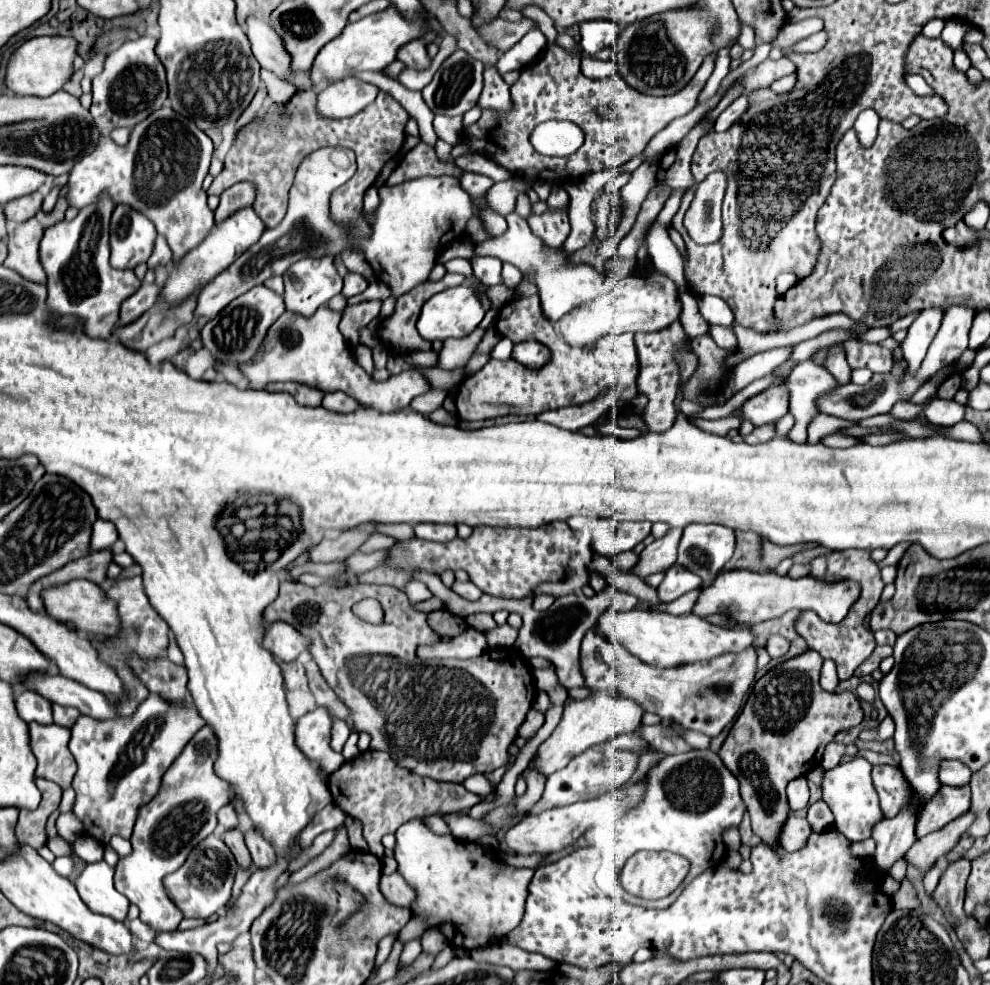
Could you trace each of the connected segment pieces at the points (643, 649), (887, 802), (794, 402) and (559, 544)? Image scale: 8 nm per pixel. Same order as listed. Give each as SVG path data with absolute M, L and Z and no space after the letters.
M606 610L598 624L594 626L598 634L608 638L612 644L618 644L626 648L632 656L640 658L642 662L648 662L650 666L680 666L688 662L700 662L708 658L716 658L718 654L726 652L740 652L748 648L754 642L754 634L750 626L744 628L722 628L706 622L704 618L696 614L684 614L674 616L668 612L658 610Z
M874 766L872 768L874 788L880 796L880 806L886 818L892 818L900 812L900 808L912 798L904 776L894 766Z
M806 360L790 372L786 386L790 392L790 414L796 420L788 438L792 442L804 444L807 440L808 424L818 414L818 398L836 390L840 384L826 368L820 368L812 360Z
M572 516L570 518L578 518L578 520L582 520L582 522L576 522L576 524L574 524L574 522L572 522L572 524L566 524L566 522L552 522L552 524L542 526L542 528L510 528L510 526L508 526L508 528L492 528L492 526L476 526L470 538L466 538L466 540L462 540L462 538L454 538L454 540L450 540L448 544L436 544L436 542L428 542L428 540L412 538L412 540L408 540L408 542L404 542L404 544L396 544L396 546L392 546L388 564L396 564L398 568L402 568L402 570L406 570L406 572L412 572L414 568L416 568L416 570L436 572L436 574L440 574L440 572L446 570L446 568L450 568L450 570L466 570L466 572L470 574L470 580L472 580L472 582L474 582L482 592L486 592L486 594L500 596L500 598L524 598L524 596L530 596L530 594L532 594L532 588L538 586L540 582L558 582L558 580L568 580L568 578L572 578L572 576L586 574L588 564L592 561L592 558L594 558L594 554L598 554L598 552L594 552L592 549L592 522L598 518L586 518L586 516Z

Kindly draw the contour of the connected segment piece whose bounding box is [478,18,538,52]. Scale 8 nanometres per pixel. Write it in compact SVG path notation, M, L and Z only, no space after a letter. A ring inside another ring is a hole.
M496 18L492 24L478 28L478 34L482 40L496 46L500 52L506 52L506 50L510 50L510 46L516 40L520 40L526 32L530 32L534 28L538 28L538 24L530 18L522 18L518 22L508 22L508 20Z

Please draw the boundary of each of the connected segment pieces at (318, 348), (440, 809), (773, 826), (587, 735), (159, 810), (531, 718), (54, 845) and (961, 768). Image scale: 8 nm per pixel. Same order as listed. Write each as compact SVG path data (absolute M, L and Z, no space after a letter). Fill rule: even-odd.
M320 306L312 316L300 316L286 310L276 324L268 330L268 338L260 348L260 354L248 364L240 366L250 388L264 388L270 382L298 382L322 392L342 390L356 398L358 402L376 408L378 412L402 410L410 404L410 400L418 394L430 390L430 382L414 370L390 376L386 382L374 382L352 358L350 346L338 330L342 320L340 312L330 310L328 306Z
M366 750L354 760L344 762L344 766L330 774L328 788L334 798L334 804L340 806L348 816L364 824L364 838L370 846L370 852L378 858L384 856L382 836L394 834L404 822L432 814L468 810L484 800L484 796L468 792L462 784L432 780L428 776L418 776L406 768L400 768L388 752L376 750Z
M808 650L806 654L782 662L776 668L772 668L768 674L764 674L752 688L748 702L744 710L740 712L738 720L734 722L728 738L724 740L720 748L720 758L724 766L738 778L740 782L740 794L748 808L752 830L770 846L776 846L776 834L780 832L780 826L784 824L784 818L790 814L790 806L786 800L786 786L790 780L804 776L812 770L804 768L816 768L822 762L822 752L830 740L834 740L836 732L854 728L862 722L864 714L860 708L860 700L854 692L826 692L820 686L820 654L814 650Z
M592 692L592 696L586 698L584 702L568 700L560 724L554 728L550 738L540 744L530 768L538 770L544 778L548 778L552 772L564 768L574 754L580 754L586 748L616 738L620 734L634 732L640 726L642 714L644 712L640 710L640 706L636 706L636 702L628 702L628 698L608 698L608 694Z
M204 726L184 746L180 756L166 770L160 794L150 804L140 808L134 834L130 838L132 854L120 858L116 864L116 890L140 908L140 920L156 932L174 932L182 920L180 910L162 886L162 878L178 870L190 850L214 832L218 824L218 810L232 804L236 798L234 788L214 774L214 762L218 758L216 742L214 730Z
M530 708L528 710L528 714L526 714L526 720L522 722L522 726L518 728L518 736L522 736L522 738L532 738L534 734L536 734L536 730L540 728L544 724L544 714L542 712L538 712L536 708Z
M54 838L54 840L48 840L48 848L56 854L56 856L68 856L70 854L70 844L60 840L60 838Z
M944 760L938 770L940 784L948 784L948 786L964 786L970 782L970 776L972 776L972 772L968 770L968 766L958 760L956 762Z

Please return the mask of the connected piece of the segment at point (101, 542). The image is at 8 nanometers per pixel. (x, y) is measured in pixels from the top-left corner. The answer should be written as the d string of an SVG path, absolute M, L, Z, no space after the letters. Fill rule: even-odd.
M98 518L94 522L94 530L92 530L92 550L106 550L116 540L118 540L118 534L116 534L116 528L112 526L112 522Z

